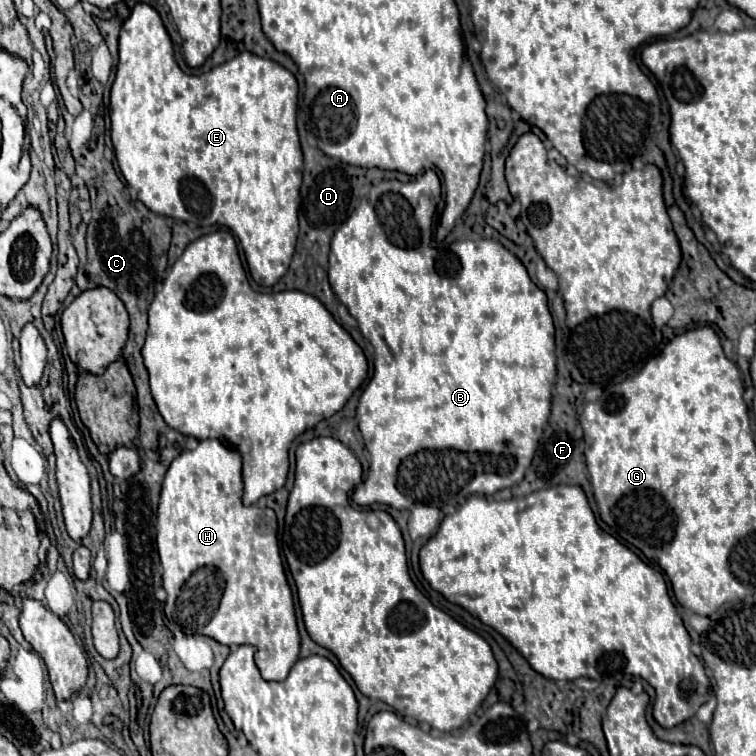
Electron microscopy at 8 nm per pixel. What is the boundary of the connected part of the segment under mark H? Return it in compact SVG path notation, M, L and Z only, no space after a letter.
M205 439L199 441L199 445L195 449L183 451L179 457L173 459L165 481L163 481L163 489L161 489L161 499L159 499L159 511L157 511L157 547L159 547L159 557L161 557L161 565L163 565L163 587L167 591L167 601L165 601L165 617L173 623L179 625L179 629L187 635L199 633L199 635L207 635L213 637L215 641L219 641L221 645L255 645L257 653L255 653L255 663L261 671L261 677L267 681L283 681L289 673L289 669L293 667L293 663L299 657L299 631L297 631L297 619L295 619L295 607L293 607L293 595L291 595L291 587L287 583L285 577L285 569L283 569L283 561L279 555L279 545L277 545L277 535L273 531L263 533L261 529L265 527L261 517L263 511L255 505L245 507L241 503L241 495L243 495L243 481L241 481L241 455L239 451L231 449L229 445L221 443L219 439Z

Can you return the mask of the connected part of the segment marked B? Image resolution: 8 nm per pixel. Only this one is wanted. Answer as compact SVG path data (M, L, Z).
M427 169L415 181L381 181L371 189L369 197L361 201L361 205L353 211L353 215L335 231L331 239L329 253L329 283L339 301L349 309L349 313L359 321L361 333L371 341L375 349L375 373L369 385L363 389L359 405L357 405L357 423L361 435L365 439L365 447L369 451L369 475L367 479L353 491L353 501L361 507L369 507L373 503L391 505L395 509L411 509L417 503L439 507L443 513L453 513L465 499L473 493L493 495L499 489L517 485L523 477L551 411L551 390L555 383L555 327L551 313L547 309L547 295L541 291L529 277L525 265L507 251L501 243L493 239L477 239L477 241L461 241L455 245L453 255L441 257L439 249L433 249L433 215L437 203L441 199L441 183L433 169Z

